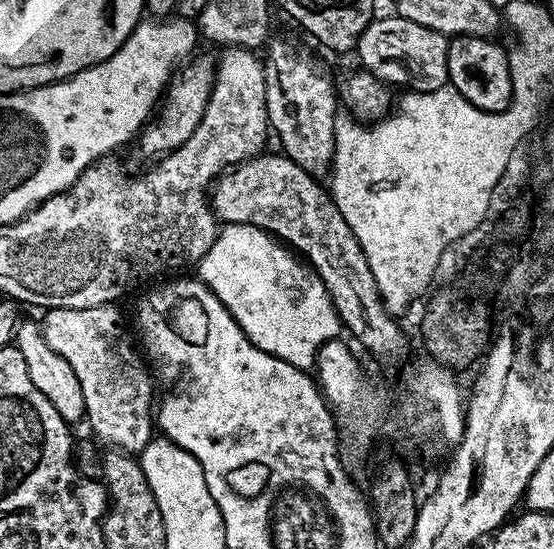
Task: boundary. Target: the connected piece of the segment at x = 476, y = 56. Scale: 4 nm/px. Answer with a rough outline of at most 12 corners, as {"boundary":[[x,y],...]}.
{"boundary":[[454,35],[449,83],[471,105],[504,111],[509,52],[484,35]]}

